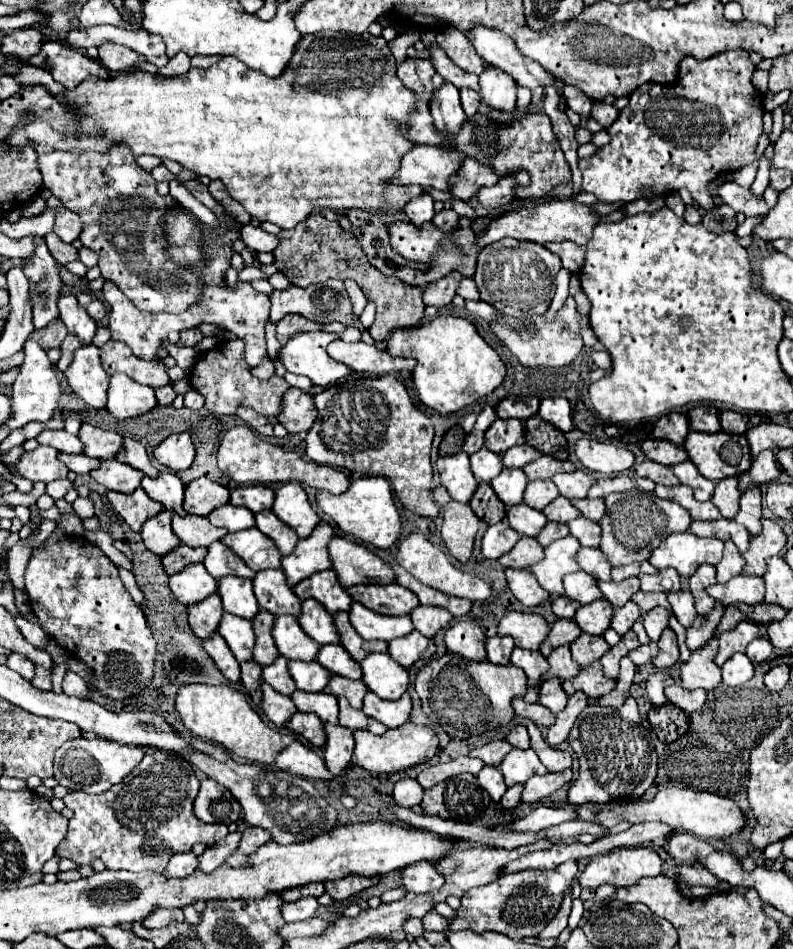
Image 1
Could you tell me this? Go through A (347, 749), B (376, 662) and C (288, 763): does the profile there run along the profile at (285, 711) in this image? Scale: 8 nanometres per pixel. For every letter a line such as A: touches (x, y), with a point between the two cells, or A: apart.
A: apart
B: apart
C: apart

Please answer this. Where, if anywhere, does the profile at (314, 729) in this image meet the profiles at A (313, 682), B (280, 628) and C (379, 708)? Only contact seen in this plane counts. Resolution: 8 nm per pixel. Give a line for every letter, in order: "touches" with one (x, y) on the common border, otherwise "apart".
A: apart
B: apart
C: apart

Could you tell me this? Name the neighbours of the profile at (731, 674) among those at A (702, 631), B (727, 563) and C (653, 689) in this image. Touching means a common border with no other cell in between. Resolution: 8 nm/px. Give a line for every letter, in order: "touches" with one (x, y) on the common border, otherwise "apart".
A: apart
B: apart
C: apart

